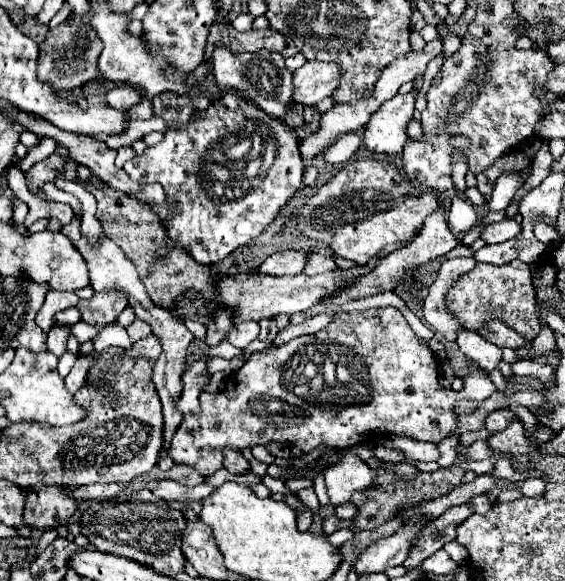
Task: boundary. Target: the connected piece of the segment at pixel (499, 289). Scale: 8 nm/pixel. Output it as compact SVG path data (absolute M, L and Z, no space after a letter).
M518 260L502 266L478 262L470 272L460 274L460 278L452 284L450 292L446 294L446 308L462 322L466 330L480 330L486 322L498 318L524 338L536 338L542 330L542 322L536 314L534 296L536 292L532 284L530 264Z

